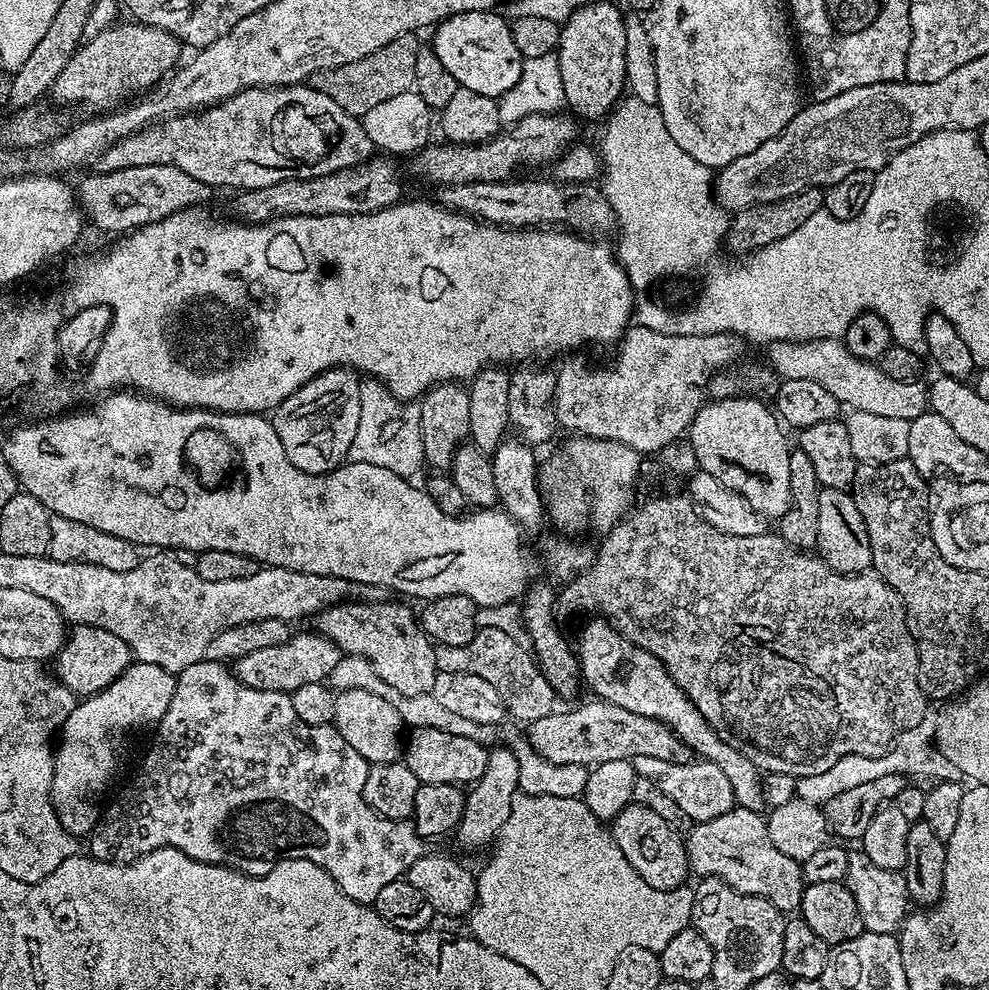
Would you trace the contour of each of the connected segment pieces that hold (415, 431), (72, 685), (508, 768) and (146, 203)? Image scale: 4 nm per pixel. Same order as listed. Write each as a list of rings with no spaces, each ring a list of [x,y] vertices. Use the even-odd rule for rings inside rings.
[[[375,378],[361,379],[360,397],[362,414],[358,417],[358,434],[354,434],[354,442],[350,442],[348,460],[370,462],[370,466],[382,466],[385,470],[394,470],[394,474],[399,476],[415,477],[415,472],[425,467],[419,407],[412,402],[403,404]]]
[[[77,624],[67,633],[67,640],[54,657],[54,675],[77,697],[87,698],[109,688],[133,660],[131,650],[122,638],[118,638],[118,634],[110,634],[110,630],[102,630],[98,626]]]
[[[493,747],[489,751],[486,770],[482,770],[482,778],[478,778],[475,784],[467,789],[462,818],[454,833],[454,839],[464,848],[486,847],[487,849],[506,826],[506,818],[510,818],[512,802],[520,792],[518,758],[514,758],[511,747],[500,747]]]
[[[130,166],[113,172],[93,172],[93,176],[81,182],[80,188],[78,184],[76,199],[91,227],[93,224],[104,232],[127,234],[162,218],[170,218],[170,214],[204,206],[214,196],[209,184],[198,182],[198,178],[190,178],[190,174],[186,174],[186,170],[178,170],[178,166]]]

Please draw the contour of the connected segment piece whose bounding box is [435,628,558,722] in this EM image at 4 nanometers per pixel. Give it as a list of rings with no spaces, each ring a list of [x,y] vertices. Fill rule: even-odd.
[[[477,628],[474,638],[466,642],[466,646],[435,645],[436,666],[442,672],[461,672],[474,674],[478,678],[490,682],[494,690],[498,690],[498,698],[502,698],[504,711],[516,720],[531,722],[550,714],[557,707],[556,692],[542,673],[540,667],[523,644],[519,644],[506,630],[493,628]]]

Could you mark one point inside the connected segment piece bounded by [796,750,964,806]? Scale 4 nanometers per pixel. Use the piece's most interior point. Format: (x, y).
(852, 770)

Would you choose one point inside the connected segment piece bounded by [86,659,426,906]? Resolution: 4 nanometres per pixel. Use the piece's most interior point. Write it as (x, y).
(234, 777)

